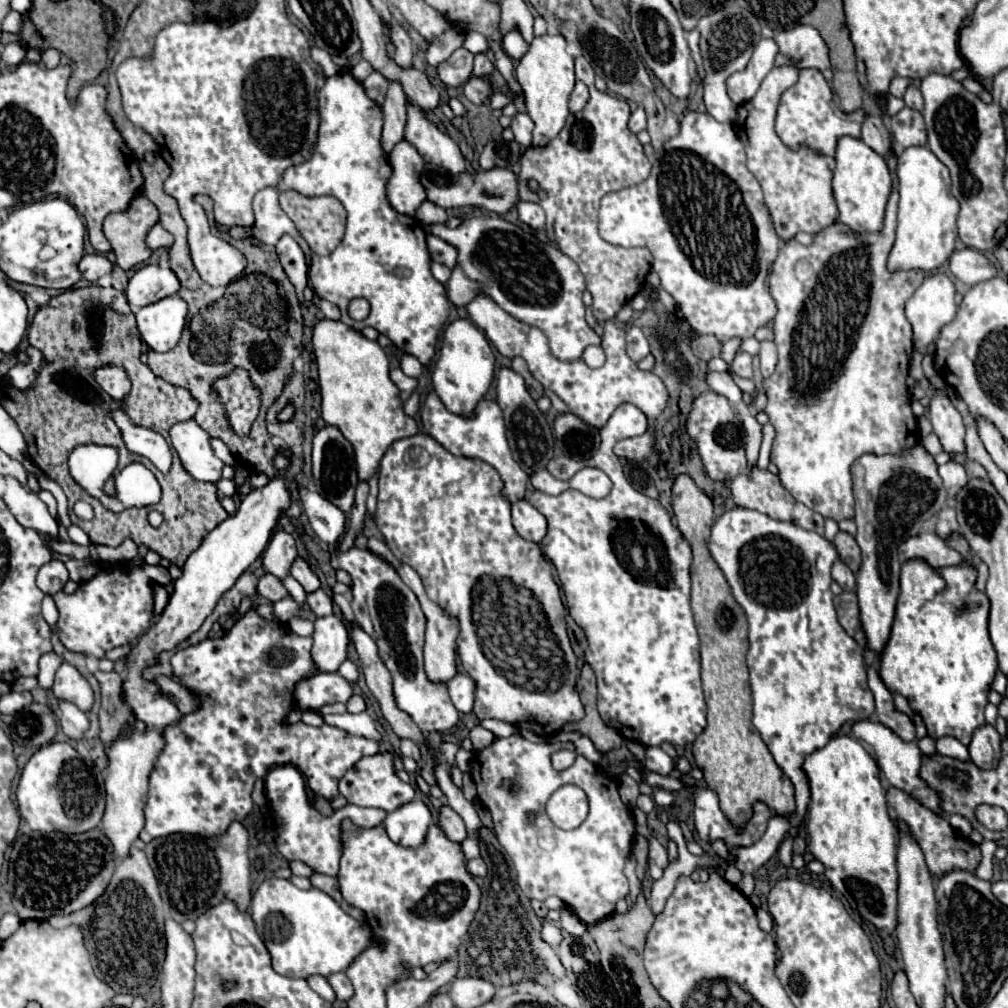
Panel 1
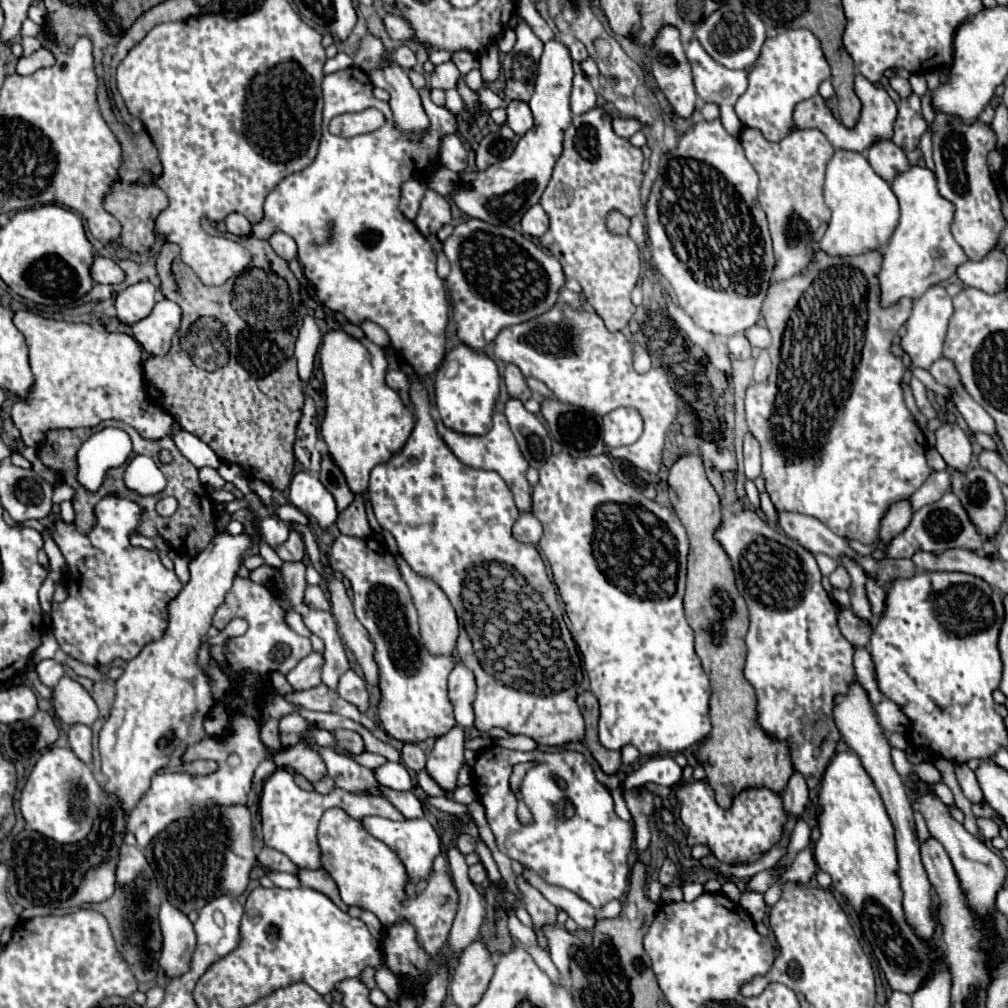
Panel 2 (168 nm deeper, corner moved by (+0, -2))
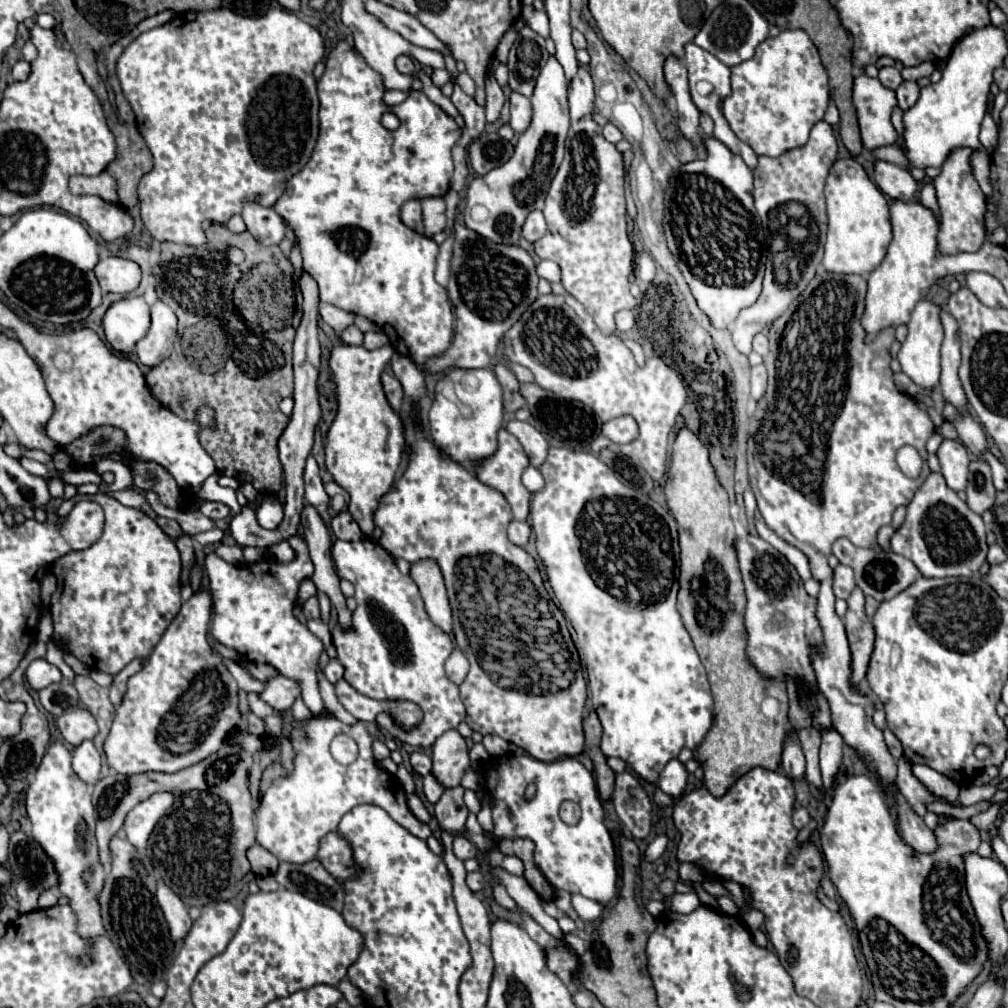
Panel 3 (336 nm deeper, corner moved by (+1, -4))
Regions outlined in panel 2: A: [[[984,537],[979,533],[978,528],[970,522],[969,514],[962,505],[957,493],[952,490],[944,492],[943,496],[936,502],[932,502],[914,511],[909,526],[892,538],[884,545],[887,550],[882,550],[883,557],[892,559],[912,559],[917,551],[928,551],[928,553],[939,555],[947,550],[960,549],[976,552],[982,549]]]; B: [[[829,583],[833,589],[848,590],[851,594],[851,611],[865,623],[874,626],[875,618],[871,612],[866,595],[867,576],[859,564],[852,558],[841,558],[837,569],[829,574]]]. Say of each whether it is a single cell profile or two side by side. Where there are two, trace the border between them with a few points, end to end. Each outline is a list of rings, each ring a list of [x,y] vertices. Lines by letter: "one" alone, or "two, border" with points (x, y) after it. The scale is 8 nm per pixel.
A: one
B: two, border (841, 563), (850, 577), (848, 589)

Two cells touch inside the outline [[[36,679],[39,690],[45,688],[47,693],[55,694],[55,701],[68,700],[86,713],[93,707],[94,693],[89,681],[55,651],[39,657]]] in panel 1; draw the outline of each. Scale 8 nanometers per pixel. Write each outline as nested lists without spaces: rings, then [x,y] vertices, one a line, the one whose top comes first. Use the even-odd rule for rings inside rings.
[[[55,651],[46,652],[39,657],[38,673],[36,676],[39,690],[45,688],[47,693],[51,692],[54,684],[55,673],[63,661],[63,657],[59,656]]]
[[[67,661],[59,665],[50,694],[55,694],[53,700],[68,700],[86,713],[94,704],[94,693],[89,681]]]

